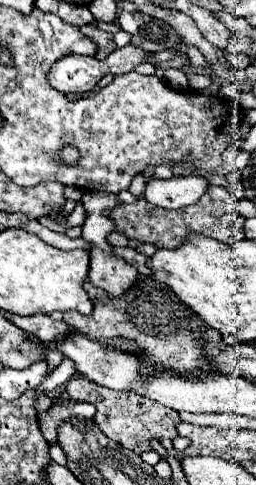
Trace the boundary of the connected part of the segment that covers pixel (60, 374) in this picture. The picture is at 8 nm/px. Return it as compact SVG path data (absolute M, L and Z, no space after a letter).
M63 359L63 363L47 377L47 381L43 381L43 383L37 387L37 393L39 393L39 401L37 401L37 403L39 403L39 413L43 413L45 409L49 409L49 405L51 405L51 401L49 401L49 397L47 397L47 391L51 391L51 389L55 389L57 385L69 381L73 375L75 375L75 367L71 367L71 361L69 361L69 359Z

